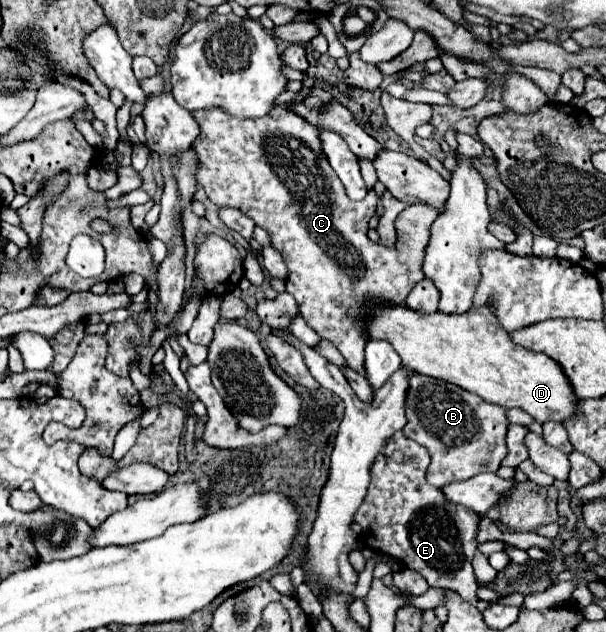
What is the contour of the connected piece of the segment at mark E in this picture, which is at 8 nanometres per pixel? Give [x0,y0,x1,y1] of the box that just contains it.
[354,431,492,611]

